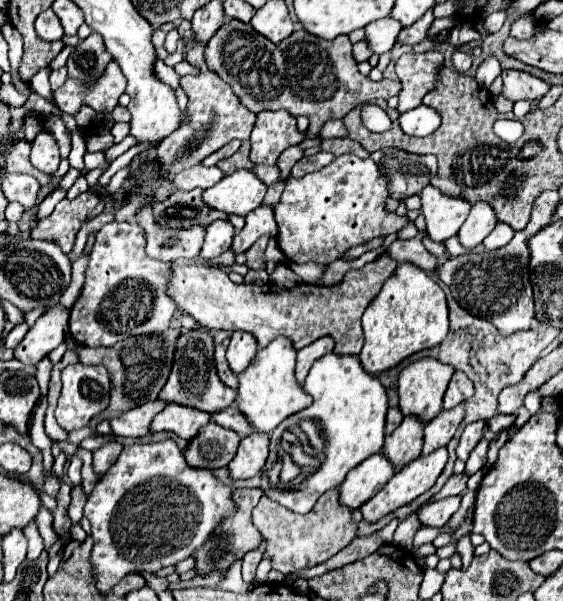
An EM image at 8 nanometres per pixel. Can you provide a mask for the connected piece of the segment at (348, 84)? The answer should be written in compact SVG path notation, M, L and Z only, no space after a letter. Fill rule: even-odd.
M225 22L209 40L207 48L205 48L205 62L207 66L221 78L225 80L231 90L241 98L243 106L249 108L251 112L261 112L261 110L287 110L291 116L307 116L309 118L309 130L307 136L309 138L317 138L321 140L321 150L333 152L335 156L341 154L355 154L359 158L369 158L369 152L355 140L351 138L321 138L319 136L319 128L331 120L331 118L343 118L347 112L351 112L357 106L375 102L377 98L385 98L385 96L397 96L401 90L401 84L391 80L391 82L371 82L367 76L359 74L357 70L357 62L353 58L353 44L349 40L349 36L337 36L335 40L319 40L319 36L311 36L307 34L297 34L297 40L283 40L279 44L273 44L271 40L267 40L265 36L259 36L259 32L255 32L251 28L251 24L245 22ZM335 44L343 44L343 54L331 54L331 46Z

